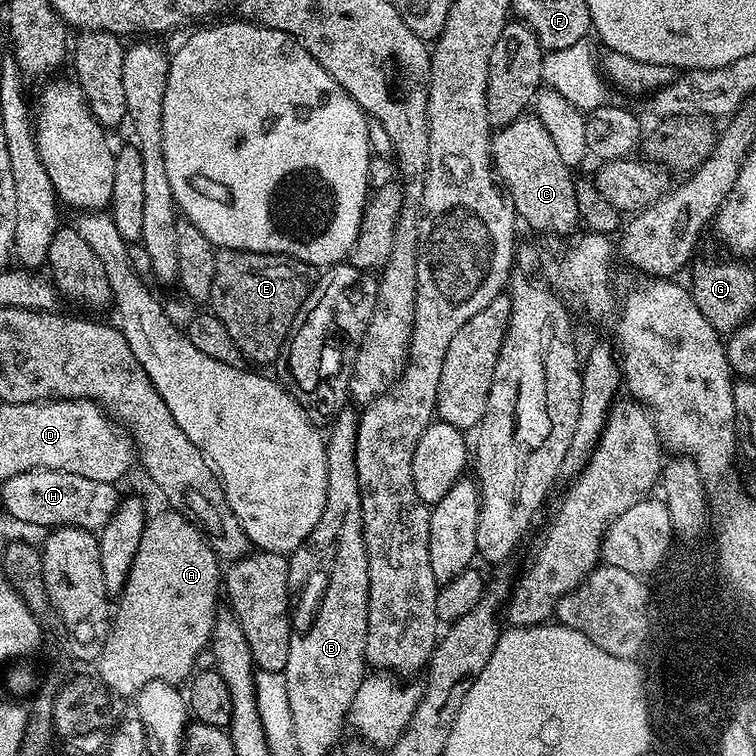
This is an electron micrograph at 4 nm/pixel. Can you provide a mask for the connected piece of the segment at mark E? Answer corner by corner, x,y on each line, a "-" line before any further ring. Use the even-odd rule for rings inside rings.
222,248
214,262
214,286
210,286
208,295
210,311
224,323
226,334
234,338
234,346
245,361
272,366
280,359
294,318
312,292
313,283
313,265
293,256

